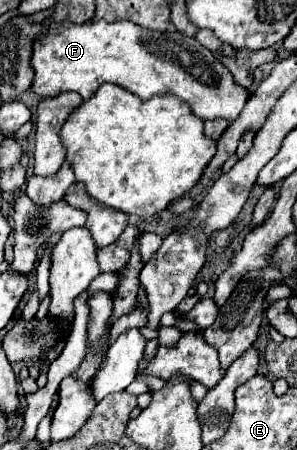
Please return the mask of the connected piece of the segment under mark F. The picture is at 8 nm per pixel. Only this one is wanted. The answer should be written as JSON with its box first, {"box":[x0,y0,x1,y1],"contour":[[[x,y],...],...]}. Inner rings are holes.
{"box":[32,21,250,123],"contour":[[[88,21],[82,25],[74,23],[50,23],[50,29],[46,35],[42,35],[34,43],[32,53],[32,67],[34,67],[34,83],[32,89],[42,97],[52,97],[62,91],[76,91],[84,99],[88,99],[102,83],[116,83],[124,87],[126,91],[138,95],[142,101],[154,97],[154,95],[176,95],[182,101],[186,101],[192,109],[192,113],[200,119],[226,119],[228,123],[234,123],[240,115],[240,111],[246,105],[246,99],[250,97],[248,89],[234,83],[230,71],[216,59],[212,51],[202,47],[196,39],[184,37],[180,33],[158,33],[150,29],[142,29],[132,21]]]}

